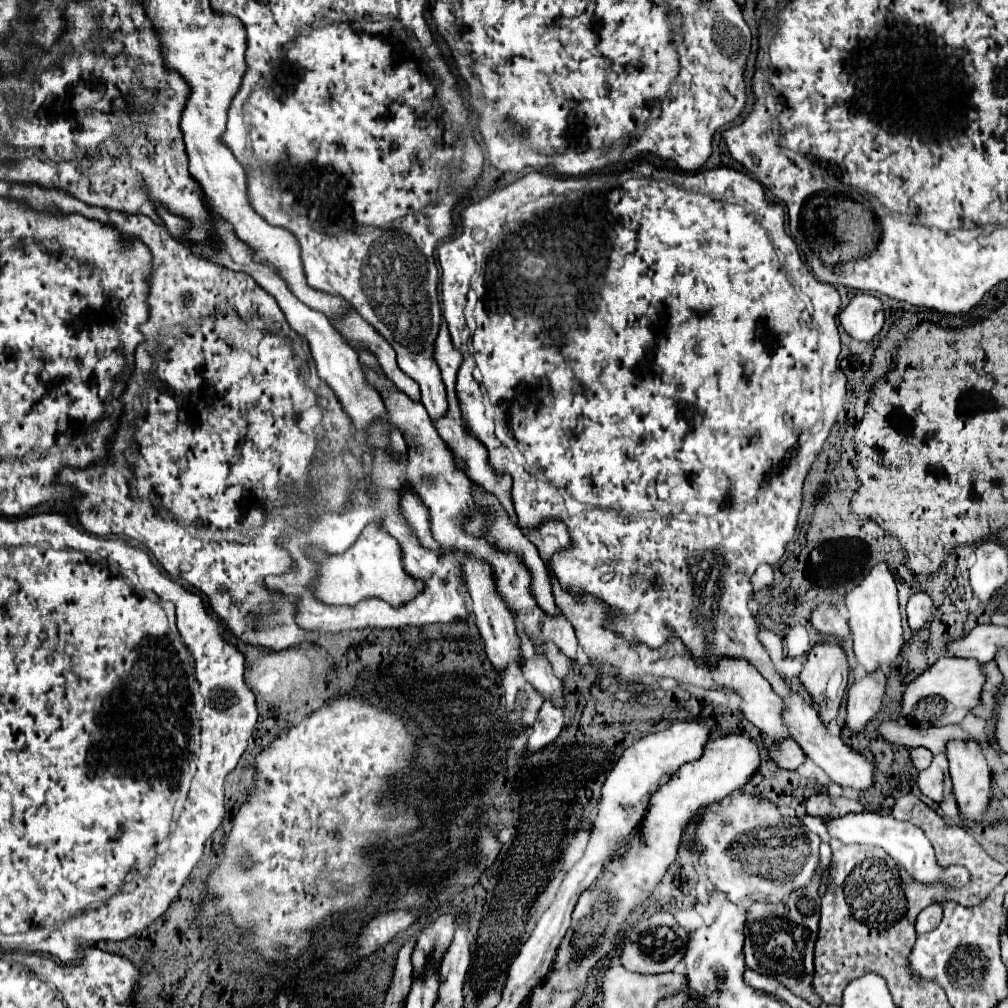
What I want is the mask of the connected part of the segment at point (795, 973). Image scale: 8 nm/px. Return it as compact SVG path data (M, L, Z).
M821 844L819 850L819 872L815 880L807 884L807 888L793 890L787 902L767 904L767 902L753 902L745 922L745 964L751 970L773 974L781 984L785 984L795 996L805 998L811 1006L819 1006L821 998L813 992L813 946L817 940L817 924L819 924L819 886L821 874L831 864L831 848L829 844Z

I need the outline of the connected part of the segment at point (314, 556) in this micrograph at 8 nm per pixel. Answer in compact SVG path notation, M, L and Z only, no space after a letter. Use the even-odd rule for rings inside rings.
M375 520L365 526L357 542L343 554L325 554L319 548L311 548L307 552L309 560L313 560L319 566L319 572L315 580L309 584L313 590L315 598L323 604L345 604L345 606L355 606L359 600L365 598L381 598L393 608L399 608L407 604L407 600L413 600L423 592L425 582L409 576L403 570L403 560L401 560L401 546L399 542L387 534L383 528L381 520Z

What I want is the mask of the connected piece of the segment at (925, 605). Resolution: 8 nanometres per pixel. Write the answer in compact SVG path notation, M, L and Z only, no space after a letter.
M917 592L909 598L907 618L909 618L909 626L913 632L919 632L919 630L925 630L931 626L931 622L933 622L931 606L933 606L931 598L923 592Z

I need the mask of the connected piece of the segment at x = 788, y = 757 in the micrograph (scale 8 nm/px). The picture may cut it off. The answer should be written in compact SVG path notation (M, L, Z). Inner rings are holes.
M765 738L763 744L769 752L769 758L781 768L795 770L805 760L805 754L799 748L799 744L795 744L795 740L783 740L783 744L779 744L779 748L775 748L775 744L771 744L771 738Z

